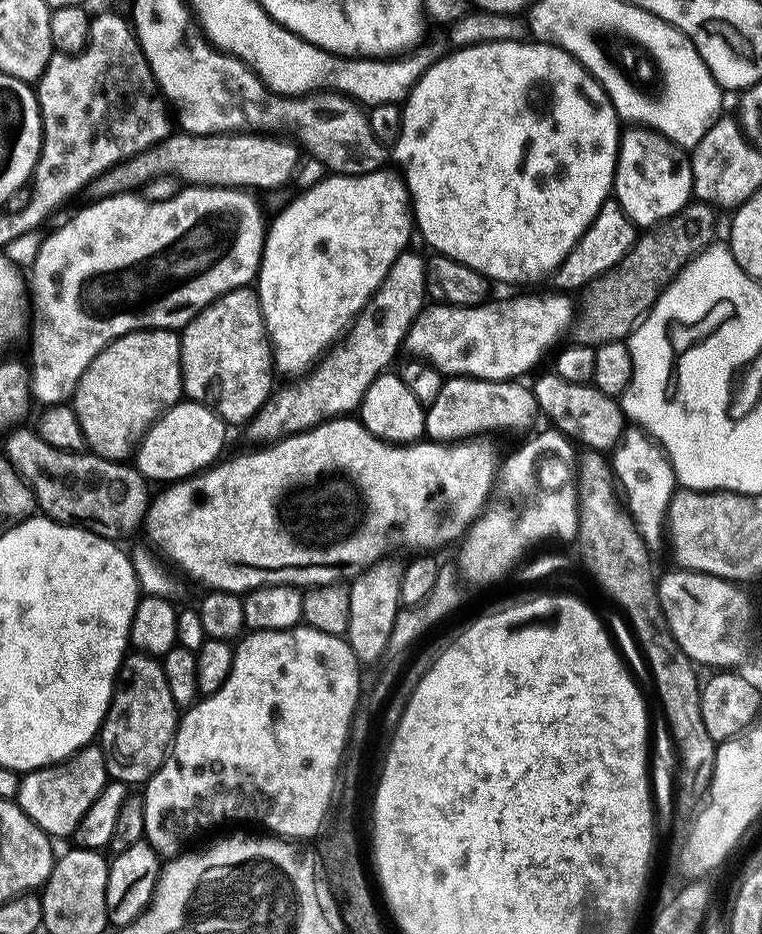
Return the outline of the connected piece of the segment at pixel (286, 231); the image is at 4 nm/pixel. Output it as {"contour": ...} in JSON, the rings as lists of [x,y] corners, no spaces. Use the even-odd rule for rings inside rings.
{"contour":[[[388,171],[367,172],[361,176],[325,175],[319,184],[305,189],[301,193],[302,196],[298,197],[293,204],[282,209],[277,214],[276,221],[273,224],[271,221],[264,237],[264,255],[260,257],[260,270],[258,273],[260,288],[258,287],[258,295],[262,306],[262,314],[264,315],[264,324],[268,328],[268,339],[271,340],[274,349],[274,364],[279,371],[281,368],[284,372],[296,372],[295,374],[298,374],[307,369],[351,325],[352,321],[356,319],[356,313],[368,304],[368,299],[372,297],[378,290],[380,283],[386,278],[392,263],[398,259],[401,252],[409,247],[408,239],[411,238],[412,232],[414,236],[414,213],[408,195],[408,185],[401,173],[399,176],[396,172]]]}

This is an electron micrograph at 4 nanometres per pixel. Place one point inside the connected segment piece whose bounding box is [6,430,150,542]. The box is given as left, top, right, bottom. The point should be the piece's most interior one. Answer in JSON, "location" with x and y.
{"location":[110,498]}

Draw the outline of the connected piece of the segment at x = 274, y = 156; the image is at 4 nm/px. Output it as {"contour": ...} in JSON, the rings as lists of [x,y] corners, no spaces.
{"contour":[[[183,130],[177,133],[177,136],[176,133],[169,134],[159,144],[112,165],[91,182],[91,190],[96,191],[95,195],[100,198],[115,196],[139,189],[156,177],[176,177],[185,185],[209,188],[276,188],[288,179],[291,181],[298,168],[297,145],[272,134],[193,136]]]}

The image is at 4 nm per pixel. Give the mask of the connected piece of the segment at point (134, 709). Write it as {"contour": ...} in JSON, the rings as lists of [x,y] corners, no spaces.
{"contour":[[[167,694],[161,696],[120,696],[113,695],[108,703],[108,712],[98,733],[98,747],[104,752],[104,761],[109,777],[125,786],[143,785],[152,773],[162,765],[170,755],[172,741],[182,712]]]}

